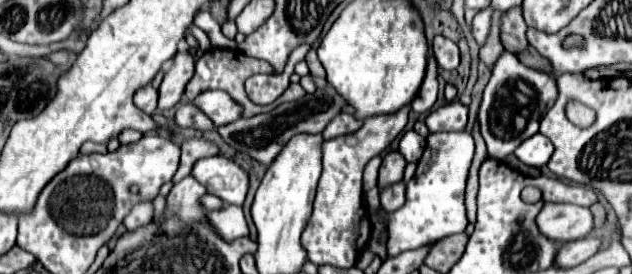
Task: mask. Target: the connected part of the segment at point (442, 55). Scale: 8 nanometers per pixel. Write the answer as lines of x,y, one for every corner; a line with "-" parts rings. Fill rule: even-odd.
435,36
433,38
433,54
435,54
441,70
451,72
451,70
455,70
459,66
459,48
449,38

